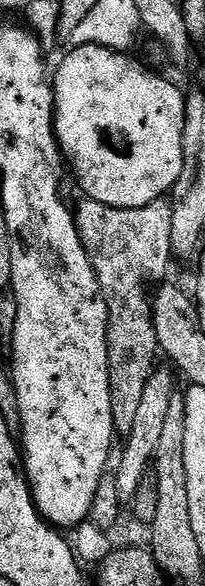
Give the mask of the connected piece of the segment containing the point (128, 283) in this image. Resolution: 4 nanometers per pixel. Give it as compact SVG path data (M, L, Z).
M157 198L150 206L124 210L92 200L84 201L75 206L75 221L109 313L107 356L113 429L118 435L127 436L135 425L143 388L147 388L147 380L158 365L159 347L149 285L160 283L160 278L169 270L169 262L174 261L171 248L173 203Z

